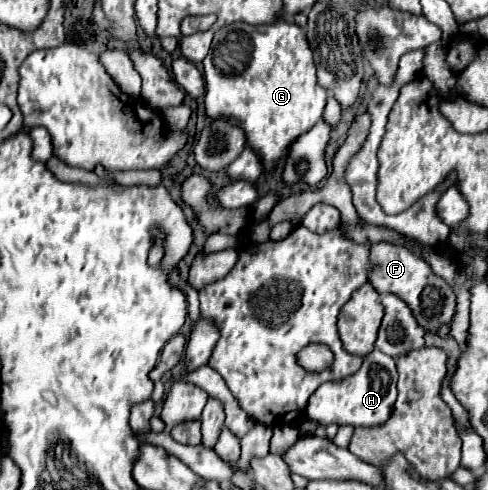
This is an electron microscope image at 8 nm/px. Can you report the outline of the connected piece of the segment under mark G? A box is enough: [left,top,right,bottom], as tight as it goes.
[203,20,327,170]

